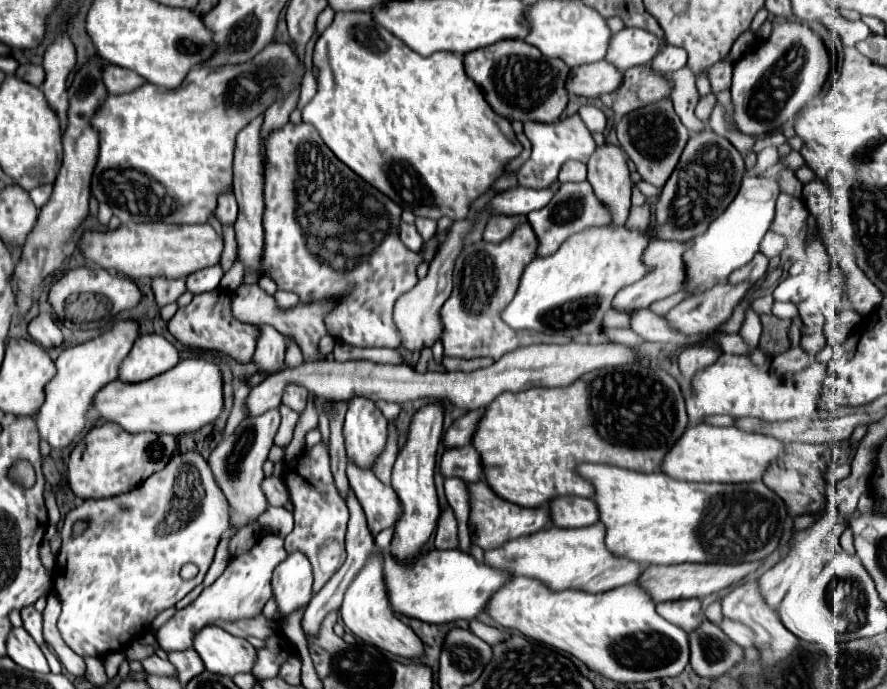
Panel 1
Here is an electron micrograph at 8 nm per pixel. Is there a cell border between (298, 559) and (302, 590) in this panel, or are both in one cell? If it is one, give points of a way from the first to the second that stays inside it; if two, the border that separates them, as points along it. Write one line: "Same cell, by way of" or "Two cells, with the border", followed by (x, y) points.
Same cell, by way of (293, 575)

